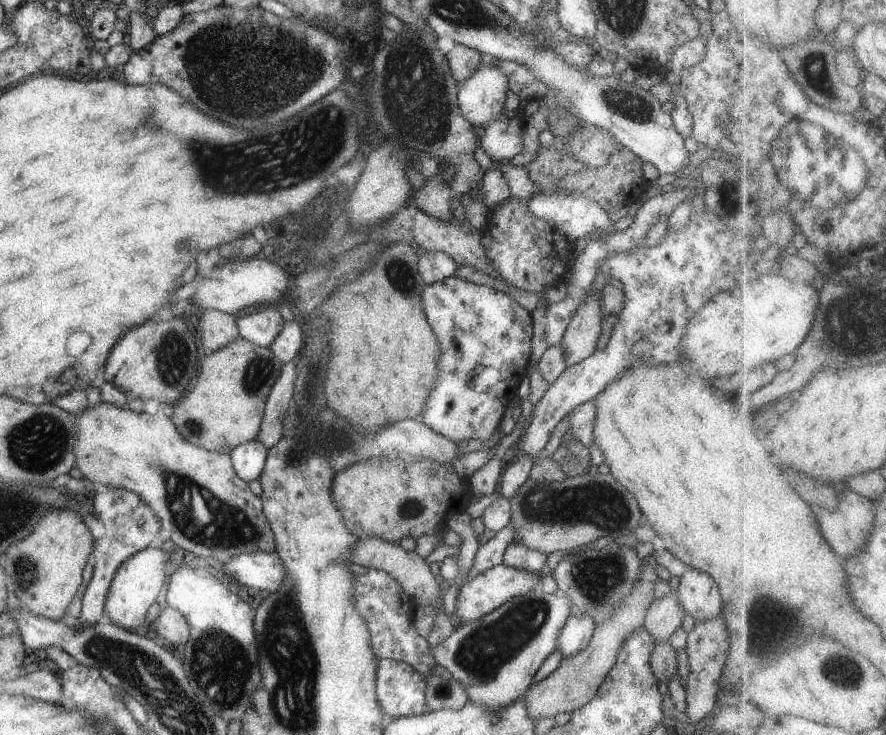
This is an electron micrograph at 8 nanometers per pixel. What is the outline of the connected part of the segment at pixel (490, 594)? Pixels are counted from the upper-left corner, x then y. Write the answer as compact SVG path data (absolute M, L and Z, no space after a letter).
M504 563L493 566L491 569L477 575L468 583L462 585L457 596L457 615L462 622L479 619L496 610L499 606L504 605L510 599L529 593L532 589L540 588L542 577L545 576L534 571L517 569Z

